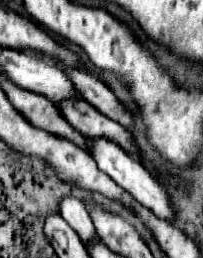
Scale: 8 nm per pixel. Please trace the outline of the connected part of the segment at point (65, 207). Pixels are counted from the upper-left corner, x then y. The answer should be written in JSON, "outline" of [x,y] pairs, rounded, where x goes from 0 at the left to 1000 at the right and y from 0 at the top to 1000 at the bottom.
{"outline":[[[305,760],[296,767],[296,837],[404,915],[404,938],[473,899],[453,884],[453,853],[433,853],[433,822],[414,791],[365,760]]]}

